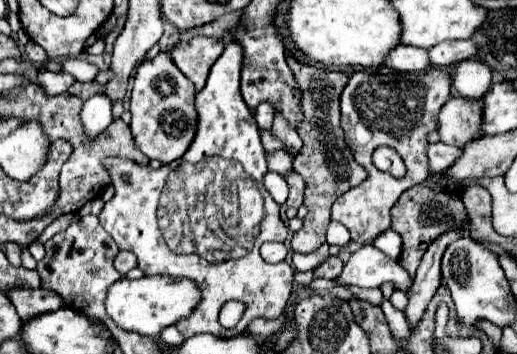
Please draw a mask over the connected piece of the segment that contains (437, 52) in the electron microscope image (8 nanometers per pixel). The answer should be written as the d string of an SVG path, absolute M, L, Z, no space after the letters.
M445 41L429 49L429 57L433 67L449 67L453 63L477 57L477 45L475 41Z

